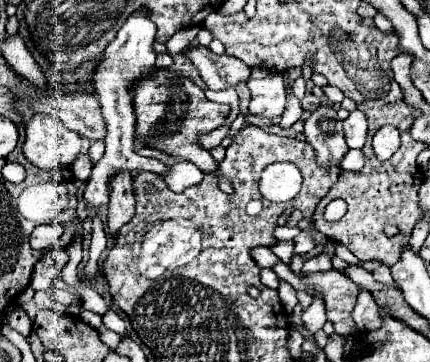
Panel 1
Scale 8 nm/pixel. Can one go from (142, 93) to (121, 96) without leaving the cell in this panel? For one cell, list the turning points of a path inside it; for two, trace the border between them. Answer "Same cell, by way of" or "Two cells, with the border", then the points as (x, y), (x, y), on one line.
Two cells, with the border (136, 142), (136, 112), (132, 89), (141, 78), (150, 76), (152, 69), (154, 69)

